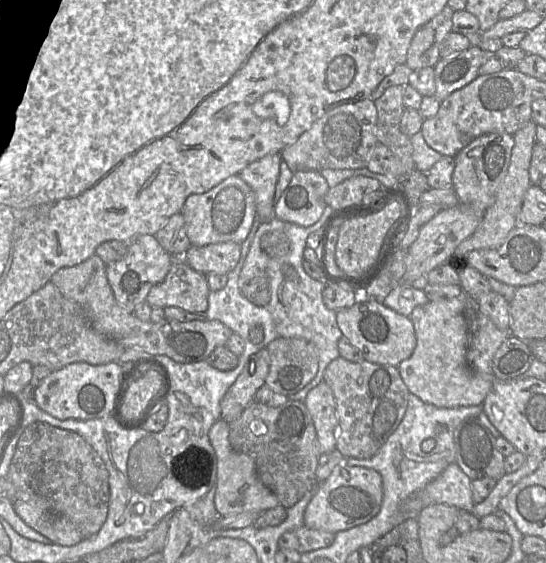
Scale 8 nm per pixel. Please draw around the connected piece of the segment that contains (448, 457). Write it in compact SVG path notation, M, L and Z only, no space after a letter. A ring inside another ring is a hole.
M409 394L405 415L390 435L386 443L369 459L345 458L349 466L362 466L376 470L382 476L383 501L381 513L396 514L400 504L413 493L424 488L437 478L446 467L456 460L454 446L454 429L465 419L477 417L483 411L482 405L441 408L423 402L417 396ZM437 425L443 425L442 432L436 433ZM434 438L435 447L431 452L424 452L421 444L424 440Z

